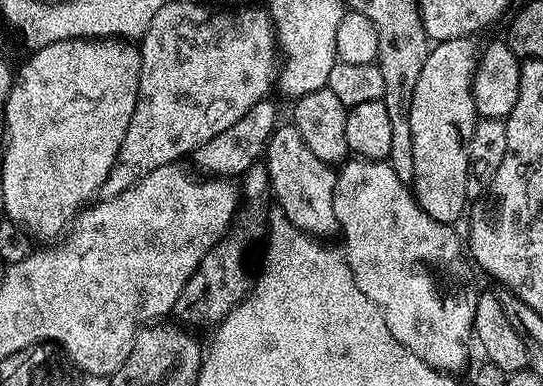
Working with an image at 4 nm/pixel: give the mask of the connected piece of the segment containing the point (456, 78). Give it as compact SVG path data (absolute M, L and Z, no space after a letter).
M473 37L436 42L411 95L411 151L415 155L411 188L419 207L444 225L457 223L461 212L462 217L466 212L469 144L479 120L473 98L473 76L479 56L475 42Z

